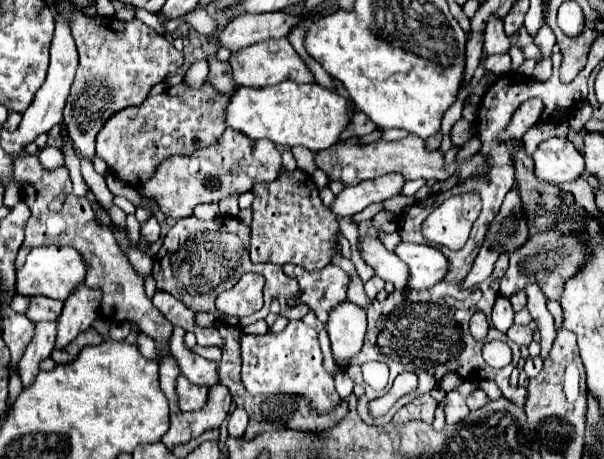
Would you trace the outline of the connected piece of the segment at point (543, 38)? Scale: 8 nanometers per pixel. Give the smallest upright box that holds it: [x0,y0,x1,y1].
[535,25,555,59]

